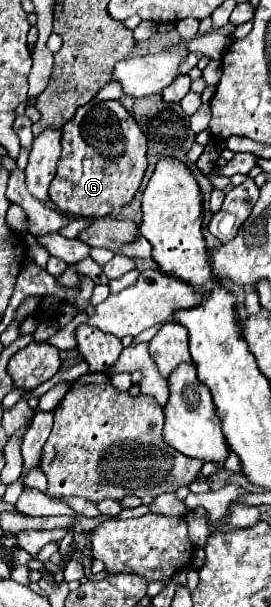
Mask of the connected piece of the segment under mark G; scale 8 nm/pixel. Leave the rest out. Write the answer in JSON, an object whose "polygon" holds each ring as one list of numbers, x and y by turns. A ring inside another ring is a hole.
{"polygon":[[92,99,84,107,76,111,72,121,62,127,62,139,60,139,62,151,58,159,58,171,56,177,50,183,50,199,62,213,72,213,76,217,106,217,112,215,114,209,126,207,146,173,146,151,148,151,148,139,144,131,140,131,140,125,132,117,130,111,120,101,98,101]]}

